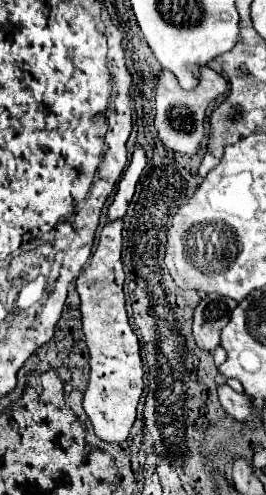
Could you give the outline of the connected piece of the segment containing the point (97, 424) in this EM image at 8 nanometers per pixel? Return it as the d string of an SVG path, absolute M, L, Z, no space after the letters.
M122 219L106 221L100 231L100 241L90 265L76 279L76 291L80 295L82 331L90 351L90 383L84 393L82 407L94 427L94 433L106 443L122 443L128 439L132 423L136 421L136 407L144 391L144 369L140 357L140 343L134 335L124 299L124 269L120 261L122 253Z

